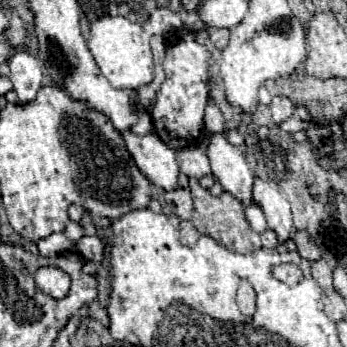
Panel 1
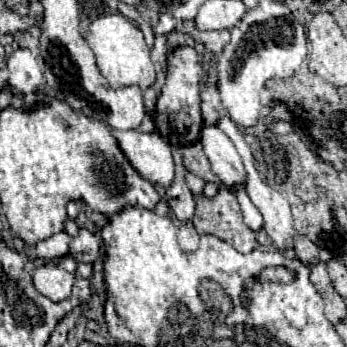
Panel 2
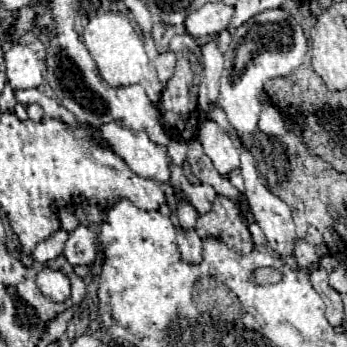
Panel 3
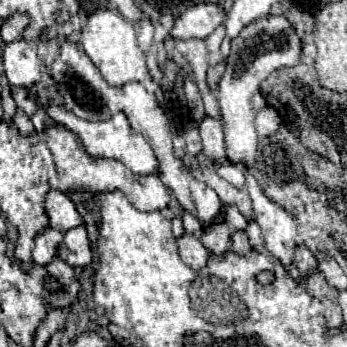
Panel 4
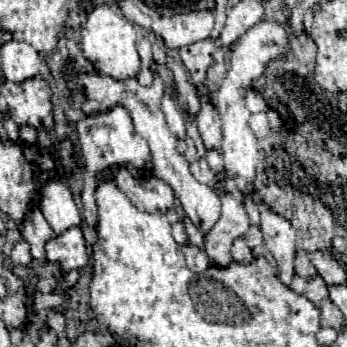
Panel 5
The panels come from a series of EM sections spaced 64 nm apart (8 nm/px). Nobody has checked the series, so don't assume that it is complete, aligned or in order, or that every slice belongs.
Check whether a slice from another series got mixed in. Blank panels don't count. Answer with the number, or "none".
none

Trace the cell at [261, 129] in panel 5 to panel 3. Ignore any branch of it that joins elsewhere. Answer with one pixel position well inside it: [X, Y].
[272, 123]

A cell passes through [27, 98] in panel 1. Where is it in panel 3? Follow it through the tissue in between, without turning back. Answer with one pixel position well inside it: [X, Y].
[24, 71]

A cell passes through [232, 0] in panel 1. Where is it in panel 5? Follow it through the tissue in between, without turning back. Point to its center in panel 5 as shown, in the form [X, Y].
[190, 28]

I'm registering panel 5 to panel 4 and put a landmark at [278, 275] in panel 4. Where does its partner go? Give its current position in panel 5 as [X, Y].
[278, 275]

